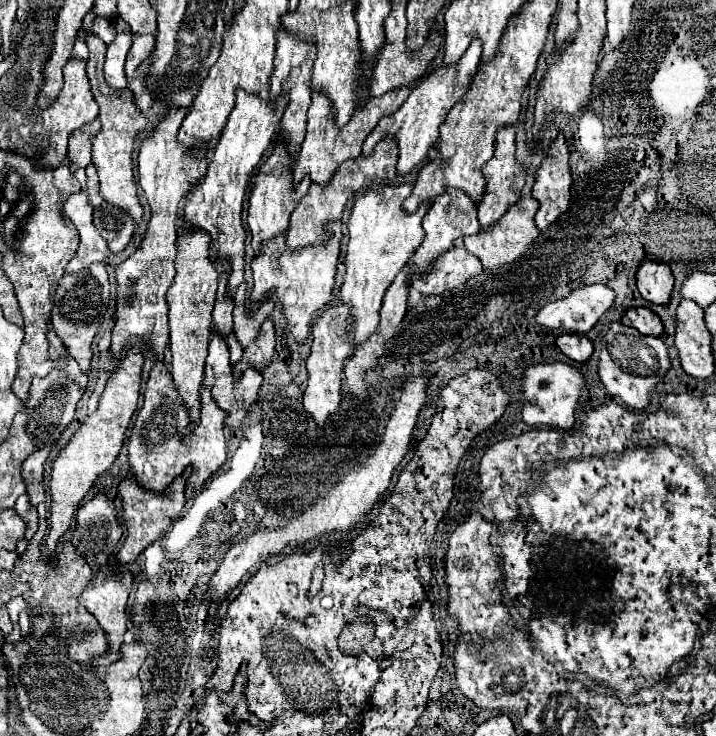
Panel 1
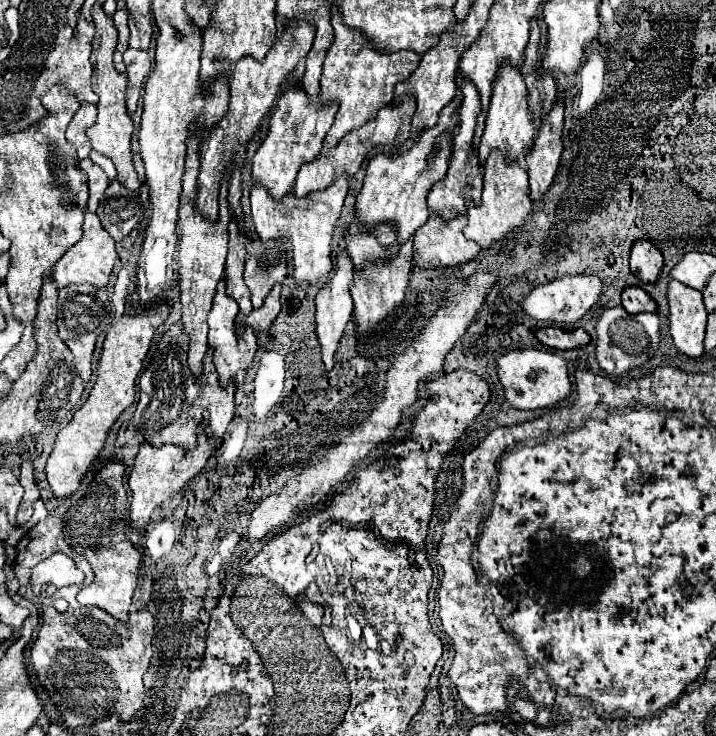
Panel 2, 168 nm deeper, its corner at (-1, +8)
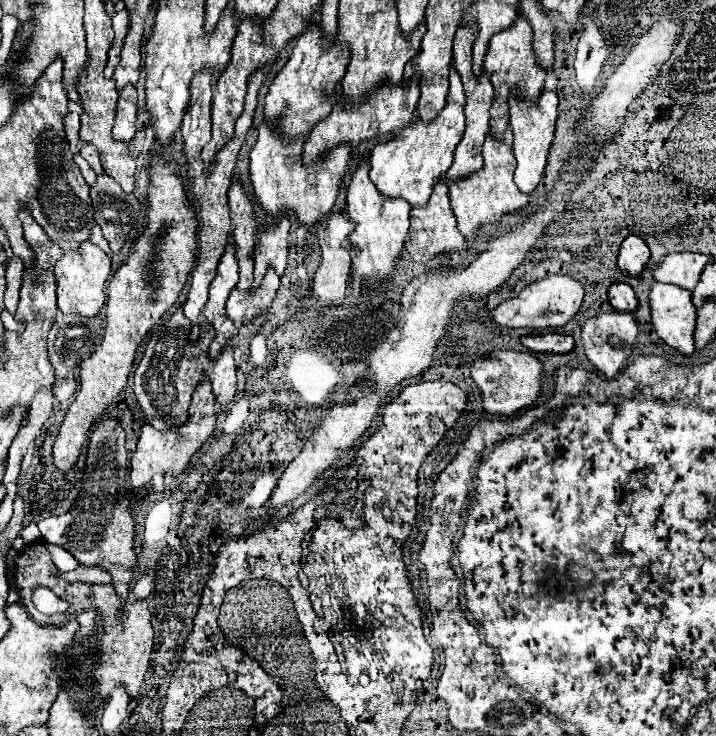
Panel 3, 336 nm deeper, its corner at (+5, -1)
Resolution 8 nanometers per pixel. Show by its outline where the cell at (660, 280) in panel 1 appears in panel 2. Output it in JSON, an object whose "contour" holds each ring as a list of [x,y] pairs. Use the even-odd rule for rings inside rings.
{"contour":[[[636,241],[630,253],[630,271],[642,283],[656,283],[664,267],[662,253],[650,241]]]}

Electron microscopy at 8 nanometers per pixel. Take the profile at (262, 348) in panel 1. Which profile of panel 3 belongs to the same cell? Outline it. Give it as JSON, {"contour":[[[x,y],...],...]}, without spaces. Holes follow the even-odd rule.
{"contour":[[[268,268],[262,284],[256,290],[240,292],[238,288],[234,288],[226,302],[228,316],[238,324],[248,324],[254,316],[264,314],[268,310],[268,306],[276,296],[278,286],[280,286],[278,274],[274,272],[274,268]]]}

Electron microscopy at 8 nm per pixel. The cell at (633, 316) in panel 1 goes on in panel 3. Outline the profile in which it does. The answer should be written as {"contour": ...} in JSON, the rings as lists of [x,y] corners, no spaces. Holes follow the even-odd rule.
{"contour":[[[614,282],[608,290],[608,302],[614,306],[618,312],[634,312],[638,306],[634,290],[624,284],[624,282]]]}

